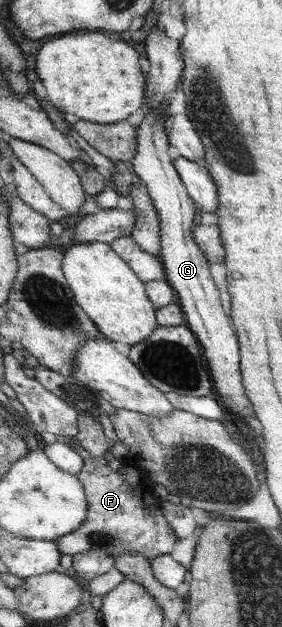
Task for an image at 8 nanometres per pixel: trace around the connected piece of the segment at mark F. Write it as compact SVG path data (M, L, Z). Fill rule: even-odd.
M60 438L59 440L72 446L72 448L84 458L85 465L78 475L78 478L81 479L82 484L85 486L87 498L89 499L89 514L86 517L86 520L82 523L82 526L73 533L67 534L66 536L60 537L59 540L56 540L62 554L70 554L73 556L96 548L105 550L115 559L117 556L129 552L129 550L140 552L144 554L146 558L149 558L149 560L158 558L158 556L162 554L171 554L178 542L179 532L173 528L169 518L162 514L161 502L154 491L152 491L152 487L149 489L146 486L143 487L142 485L139 485L139 487L136 487L135 489L130 488L130 486L122 480L120 472L110 468L110 464L108 464L106 458L93 457L88 450L72 438Z

